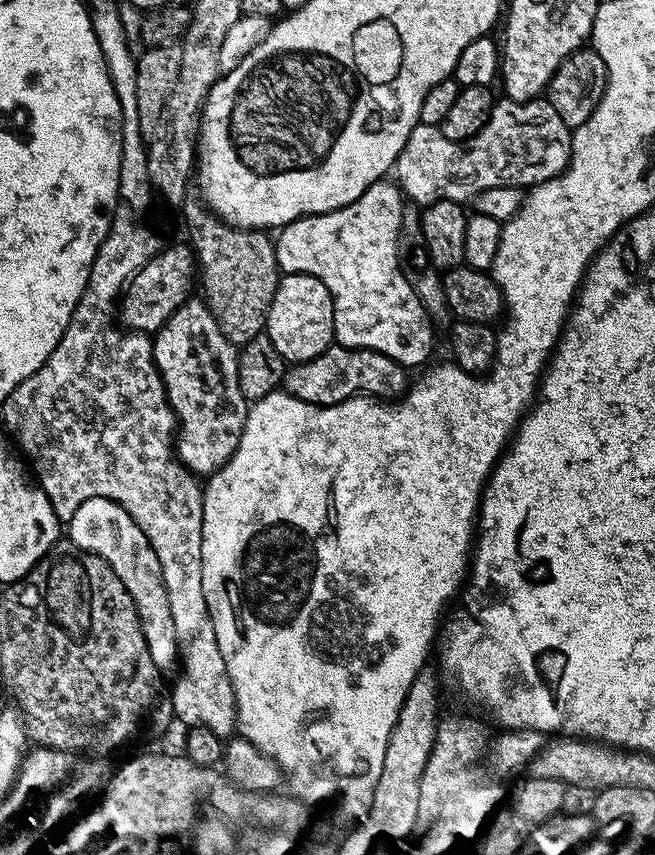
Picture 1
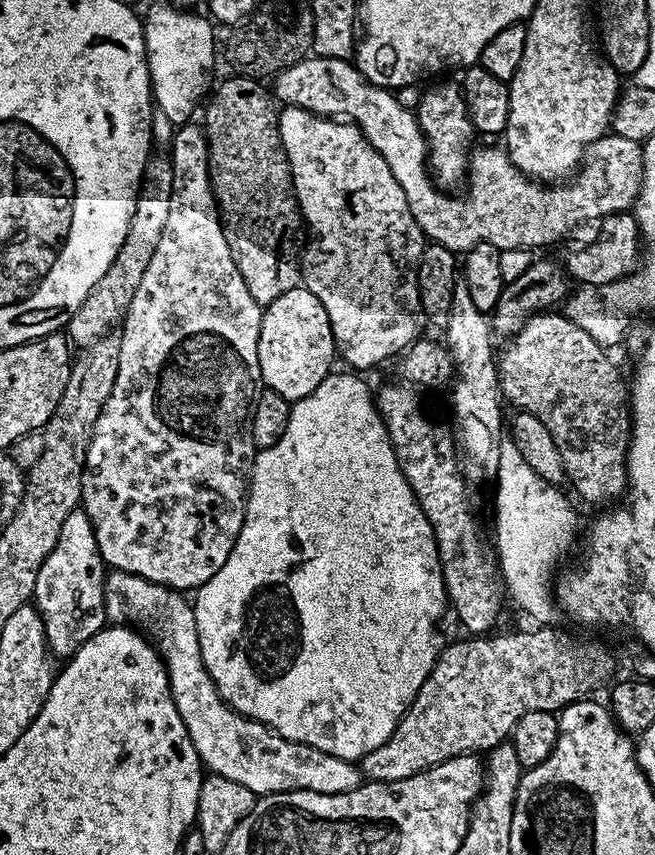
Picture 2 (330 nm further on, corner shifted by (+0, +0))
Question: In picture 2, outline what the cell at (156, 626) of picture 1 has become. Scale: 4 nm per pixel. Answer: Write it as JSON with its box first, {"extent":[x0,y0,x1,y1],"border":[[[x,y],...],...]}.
{"extent":[104,570,362,798],"border":[[[112,570],[104,577],[105,617],[116,626],[139,625],[150,637],[151,643],[159,652],[161,660],[164,661],[164,669],[168,671],[168,685],[172,691],[172,701],[176,704],[178,714],[186,726],[194,750],[200,756],[201,765],[209,773],[222,778],[230,778],[230,782],[238,782],[238,786],[246,786],[246,790],[250,790],[258,798],[269,796],[272,792],[310,790],[318,794],[342,794],[359,788],[362,783],[362,775],[359,767],[353,761],[343,760],[334,754],[326,754],[314,746],[306,746],[282,738],[265,724],[258,723],[251,716],[243,716],[225,704],[217,694],[210,674],[204,668],[198,642],[196,609],[193,601],[189,597],[187,600],[184,596],[187,595],[183,591],[155,584],[138,574]]]}

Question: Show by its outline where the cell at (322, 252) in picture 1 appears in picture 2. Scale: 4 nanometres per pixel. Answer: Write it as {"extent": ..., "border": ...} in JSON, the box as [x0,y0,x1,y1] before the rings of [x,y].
{"extent":[279,106,426,369],"border":[[[291,106],[281,107],[279,113],[282,146],[286,150],[286,158],[290,162],[296,201],[300,203],[300,214],[304,217],[306,225],[306,243],[303,245],[300,258],[303,287],[308,288],[310,294],[314,294],[314,298],[318,298],[318,302],[322,302],[322,306],[326,306],[326,314],[330,318],[336,351],[339,359],[341,361],[344,359],[348,363],[345,365],[349,369],[376,368],[379,364],[386,363],[387,360],[393,359],[392,361],[395,361],[397,357],[407,352],[409,346],[416,343],[421,335],[422,313],[420,311],[420,291],[416,285],[416,267],[426,247],[424,231],[420,229],[418,222],[414,222],[414,214],[410,214],[410,206],[406,202],[406,194],[402,194],[402,186],[398,186],[398,178],[394,178],[394,174],[390,174],[390,166],[386,166],[386,162],[380,157],[378,150],[374,150],[374,146],[370,146],[370,142],[360,133],[356,125],[327,116],[315,116],[312,112]]]}

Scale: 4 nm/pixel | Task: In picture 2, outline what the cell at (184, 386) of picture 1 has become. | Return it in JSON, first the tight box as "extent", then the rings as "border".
{"extent":[80,123,262,590],"border":[[[194,123],[179,125],[173,134],[170,159],[174,170],[174,186],[170,194],[170,214],[166,218],[166,227],[162,229],[162,239],[146,266],[146,274],[142,274],[142,283],[134,294],[134,302],[130,302],[130,310],[122,321],[124,332],[119,333],[118,378],[114,378],[114,390],[110,390],[110,398],[106,398],[106,406],[102,406],[98,422],[94,422],[88,463],[84,466],[80,487],[80,504],[94,526],[98,550],[105,565],[117,572],[138,574],[150,582],[177,590],[195,590],[210,582],[210,578],[214,578],[214,574],[222,570],[226,558],[230,558],[234,550],[236,539],[244,525],[252,462],[258,451],[252,440],[252,410],[256,407],[256,397],[262,388],[258,366],[262,306],[254,302],[254,298],[250,298],[250,290],[246,290],[246,282],[242,282],[242,274],[238,274],[230,246],[226,246],[224,227],[220,224],[220,211],[216,209],[208,173],[208,143],[203,127]]]}

